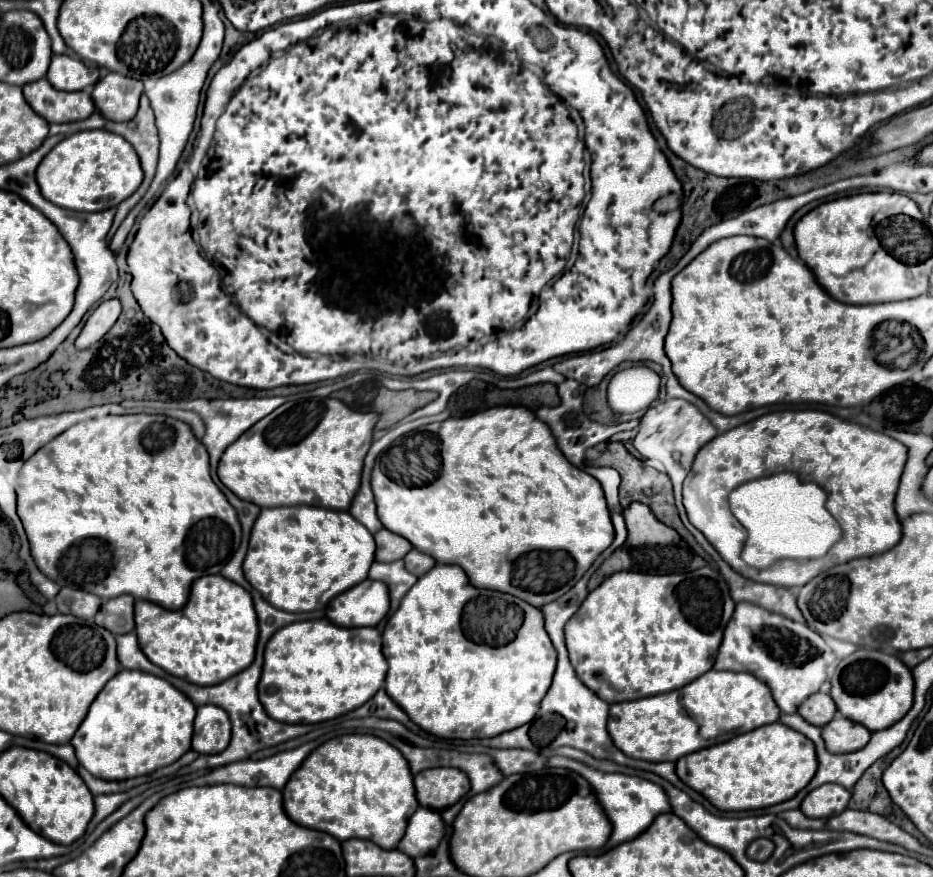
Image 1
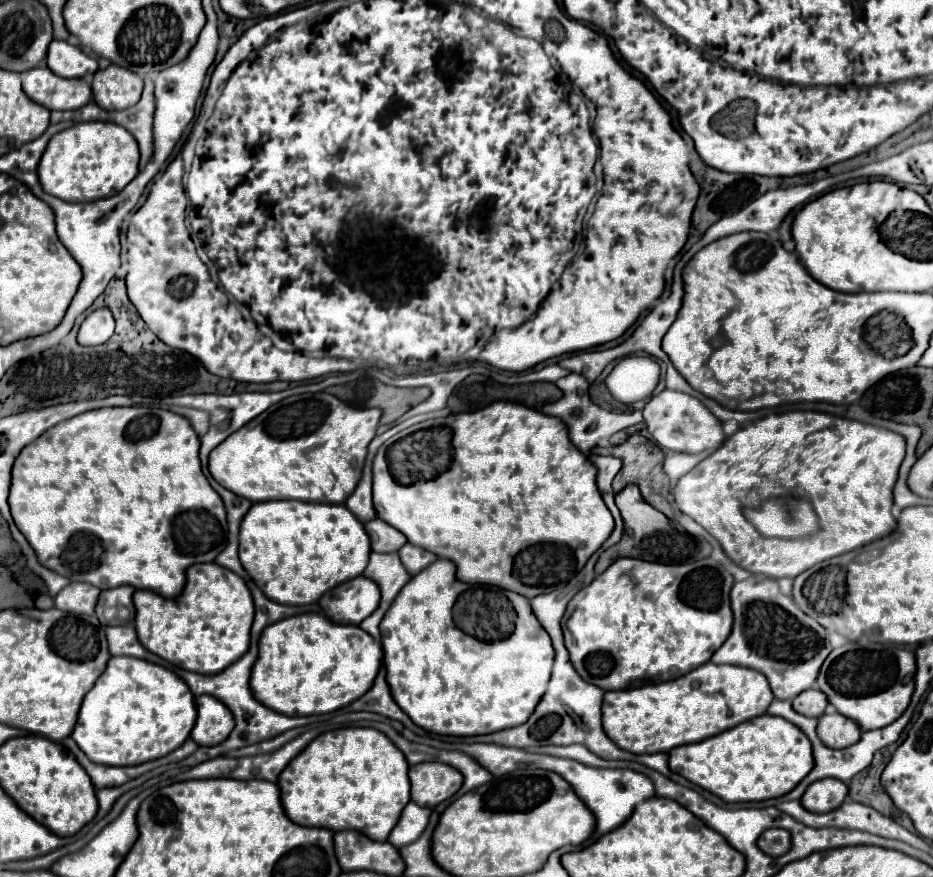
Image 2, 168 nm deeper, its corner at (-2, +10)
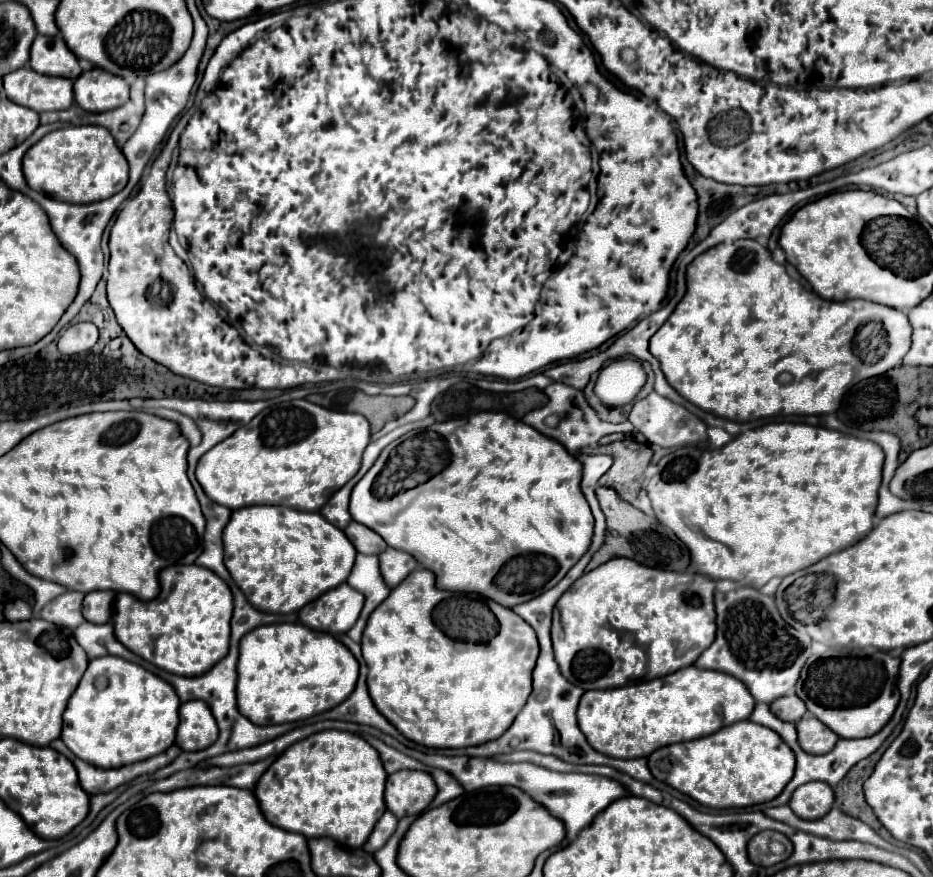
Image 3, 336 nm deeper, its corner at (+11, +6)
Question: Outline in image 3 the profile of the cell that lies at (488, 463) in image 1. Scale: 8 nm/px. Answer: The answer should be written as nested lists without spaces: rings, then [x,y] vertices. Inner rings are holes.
[[[477,412],[469,418],[435,422],[433,426],[429,426],[425,430],[413,430],[413,432],[397,438],[393,444],[389,444],[381,452],[381,456],[377,458],[373,468],[353,488],[349,512],[355,522],[361,522],[363,526],[377,532],[387,542],[387,546],[415,556],[419,560],[419,564],[423,564],[427,570],[431,570],[437,576],[437,580],[435,580],[437,588],[451,590],[451,592],[475,592],[475,594],[495,600],[497,604],[501,604],[505,608],[513,608],[513,606],[523,604],[523,602],[543,594],[545,590],[553,588],[569,572],[569,568],[573,568],[573,564],[577,564],[579,558],[587,552],[587,548],[591,544],[591,536],[593,536],[593,514],[579,488],[579,482],[581,482],[581,462],[575,456],[571,456],[561,444],[543,436],[535,428],[507,416],[505,412]],[[511,560],[515,560],[517,566],[515,566],[515,574],[513,574],[513,592],[507,592],[507,588],[503,584],[499,584],[497,580],[499,580],[499,574],[503,572],[503,568]]]

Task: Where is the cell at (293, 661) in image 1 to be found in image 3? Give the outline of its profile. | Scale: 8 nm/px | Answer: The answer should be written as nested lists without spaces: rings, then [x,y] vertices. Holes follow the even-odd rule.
[[[269,624],[247,632],[239,642],[237,706],[253,724],[299,722],[335,708],[353,692],[359,664],[335,636],[303,624]]]

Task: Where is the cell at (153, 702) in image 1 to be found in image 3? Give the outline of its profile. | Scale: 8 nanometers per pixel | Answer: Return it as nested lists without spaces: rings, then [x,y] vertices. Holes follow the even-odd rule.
[[[119,656],[95,658],[89,660],[79,686],[63,712],[61,740],[75,756],[89,760],[89,764],[97,764],[99,768],[121,768],[157,756],[175,742],[179,704],[173,686],[143,666]],[[97,676],[107,678],[107,688],[95,688]]]

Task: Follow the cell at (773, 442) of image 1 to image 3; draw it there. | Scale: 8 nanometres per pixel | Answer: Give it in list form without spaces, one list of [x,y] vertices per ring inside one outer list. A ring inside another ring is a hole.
[[[781,422],[781,424],[765,424],[761,428],[749,430],[737,438],[733,438],[729,444],[721,448],[701,448],[701,446],[685,446],[677,448],[669,460],[669,464],[661,470],[661,474],[653,476],[647,484],[647,494],[653,502],[655,516],[661,524],[671,528],[675,536],[689,548],[691,554],[691,568],[693,572],[701,576],[709,576],[713,580],[733,580],[743,586],[761,588],[765,586],[773,576],[785,578],[793,572],[805,570],[811,564],[823,560],[825,556],[833,552],[841,552],[855,542],[859,542],[863,536],[869,534],[873,528],[873,514],[877,508],[877,488],[881,484],[881,468],[883,468],[883,452],[877,448],[877,444],[869,440],[861,440],[849,434],[841,434],[835,430],[819,428],[819,426],[807,426],[807,424],[793,424],[793,422]]]

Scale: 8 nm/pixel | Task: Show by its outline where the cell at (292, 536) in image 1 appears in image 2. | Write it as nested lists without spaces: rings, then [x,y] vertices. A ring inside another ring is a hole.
[[[300,500],[256,502],[240,526],[240,562],[262,592],[280,604],[302,606],[318,602],[320,596],[338,584],[364,572],[370,554],[370,538],[364,524],[344,504],[316,504]]]

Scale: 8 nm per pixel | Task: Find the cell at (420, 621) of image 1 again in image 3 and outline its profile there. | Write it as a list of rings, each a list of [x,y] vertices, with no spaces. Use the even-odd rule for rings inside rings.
[[[419,568],[413,572],[413,576],[407,576],[397,588],[391,590],[387,600],[383,600],[375,610],[373,616],[369,616],[369,624],[364,629],[361,639],[362,656],[367,662],[367,688],[371,694],[371,700],[375,708],[409,740],[429,746],[429,748],[465,748],[465,746],[479,746],[483,742],[497,740],[515,720],[515,716],[525,706],[527,696],[531,694],[531,674],[535,668],[535,660],[539,654],[539,644],[535,638],[535,630],[513,610],[487,600],[479,594],[463,594],[463,592],[445,592],[435,588],[435,576],[433,572]]]

